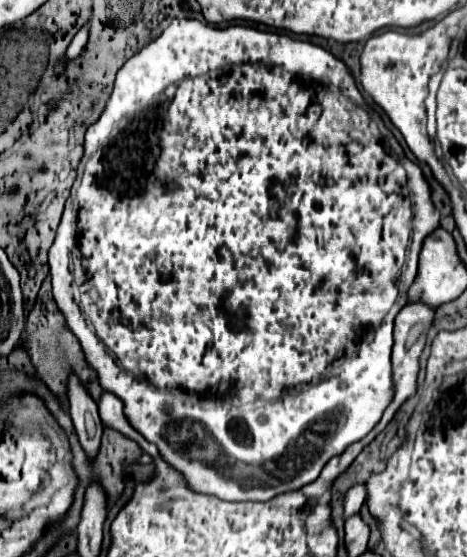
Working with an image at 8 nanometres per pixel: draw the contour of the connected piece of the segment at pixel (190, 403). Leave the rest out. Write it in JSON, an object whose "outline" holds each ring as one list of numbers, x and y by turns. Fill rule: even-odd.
{"outline":[[175,19,153,43,119,69,103,115,85,133,84,155,95,155,91,159,83,156,79,164,72,187,79,186,75,205,67,205,55,243,49,249,53,297,65,313,69,329,81,341,89,365,97,369,101,387,125,401,129,423,147,441,155,443,165,461,181,469,189,487,199,493,225,501,269,501,279,493,297,491,315,481,331,457,363,439,389,405,393,319,407,303,407,289,417,275,421,243,439,227,439,213,433,207,431,189,421,169,401,155,397,145,389,147,379,129,370,129,375,123,370,125,371,115,359,107,363,102,347,65,311,41,245,25,215,29,197,19],[313,83,335,85,341,92],[231,463,243,465,247,473,233,473]]}

